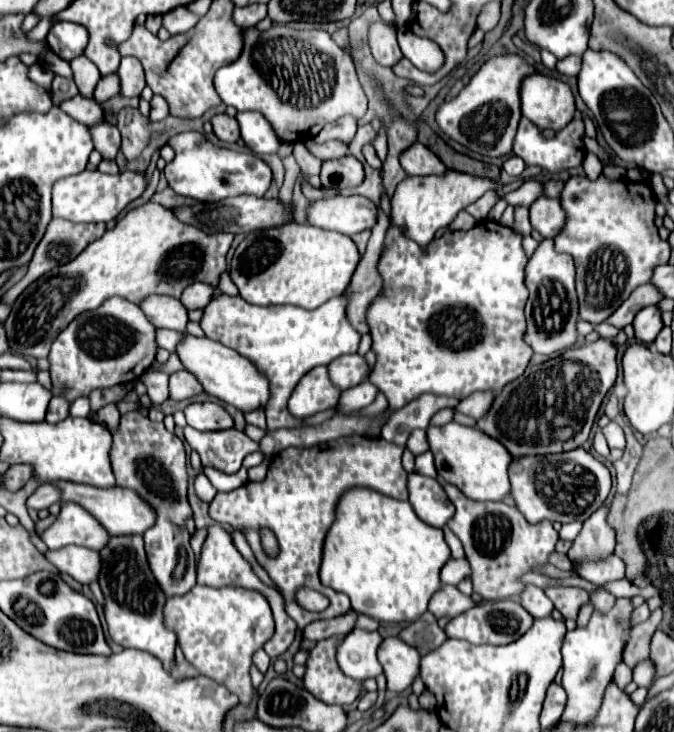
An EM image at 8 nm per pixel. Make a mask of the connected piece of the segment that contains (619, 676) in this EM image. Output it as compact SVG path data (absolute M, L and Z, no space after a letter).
M620 662L620 664L616 666L616 672L614 672L614 682L624 690L624 686L626 686L630 680L632 680L632 670L630 670L624 662Z

